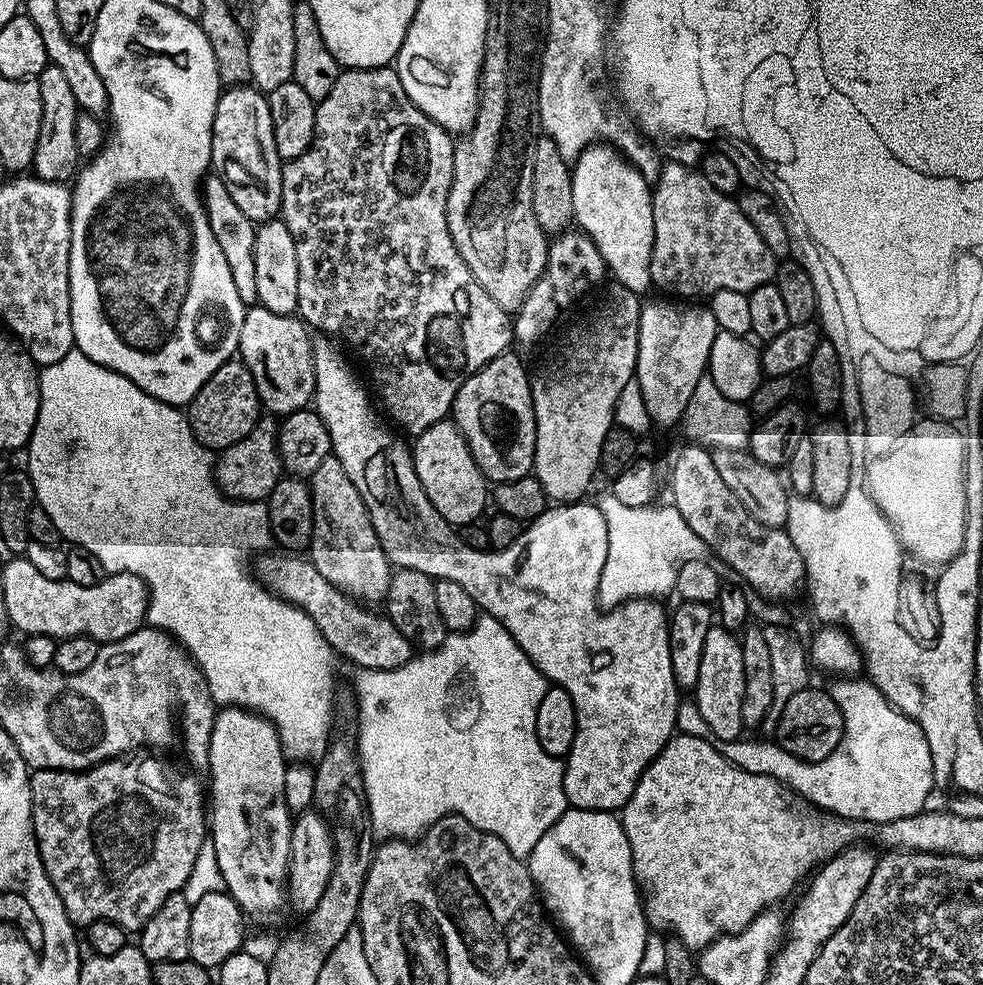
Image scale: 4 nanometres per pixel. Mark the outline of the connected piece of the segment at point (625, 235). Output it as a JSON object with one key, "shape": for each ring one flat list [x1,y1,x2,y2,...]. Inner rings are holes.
{"shape":[[592,142,571,165,574,224,598,246,605,269,619,287,644,294,653,287,650,254,654,250,654,210,650,182,611,143]]}

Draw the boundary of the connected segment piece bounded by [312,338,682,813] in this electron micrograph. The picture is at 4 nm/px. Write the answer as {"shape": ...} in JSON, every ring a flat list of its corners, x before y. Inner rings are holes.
{"shape":[[316,338,312,341,312,357,314,358,314,374,316,375,314,411,322,418,326,430,330,434,334,455,342,462,346,474,350,474,350,482,354,482,358,494,362,494,362,502,370,514,370,522,378,534,382,550,396,568,418,570,422,574,432,577,433,581,449,580,450,582,458,582,458,586,462,586,462,590,466,590,466,594,470,594,470,598,474,598,477,609,481,613,490,615,495,620,500,620,502,626,506,626,506,630,514,638,514,642,518,642,518,646,524,651,526,658,530,658,533,669,539,672,543,679,551,682,553,685,564,688,566,694,570,694,570,702,574,702,574,710,576,711,576,733,574,734,574,742,572,743,572,748,568,751,564,766,564,789,566,790,566,798,569,805,574,808,589,808,591,812,615,813,617,810,623,809,624,804,630,798,630,794,634,794,634,786,638,786,640,775,647,770,652,759,660,755,660,751,667,746,669,740,672,739,677,731,676,708,679,706,682,696,674,682,674,670,670,666,669,613,666,611,666,608,664,612,663,606,660,605,663,603,656,598,627,600,626,603,619,604,617,608,601,609,596,599,596,591,598,590,598,582,602,574,602,566,606,562,608,539,606,538,606,522,602,518,602,510,595,503,560,502,555,506,549,506,537,520,531,521,525,527,523,534,518,538,518,542,512,543,511,546,506,546,506,550,479,552,470,546,466,546,466,542,461,540,459,535,453,531,449,523,442,518,442,514,438,514,438,510,434,510,434,506,428,497,428,491,422,486,422,482,416,473,416,462,409,445,407,448,402,441,395,440,380,425,380,420,376,417,375,410,368,405,367,390,352,377,352,372,348,369,347,362,327,343,331,344,324,338]]}

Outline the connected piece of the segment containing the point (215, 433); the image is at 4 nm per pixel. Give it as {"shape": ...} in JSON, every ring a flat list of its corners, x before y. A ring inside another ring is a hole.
{"shape":[[233,358,218,366,218,370,206,381,202,390,198,390,192,403,187,405,186,415,197,442,205,449,223,450,246,438,257,420,261,419,262,405,254,386,254,378,243,360]]}

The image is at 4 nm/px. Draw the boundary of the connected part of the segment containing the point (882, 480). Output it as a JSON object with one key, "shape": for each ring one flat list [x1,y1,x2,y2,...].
{"shape":[[937,418,916,425,903,442,869,459,866,487,897,530,900,545,928,564,942,566,964,546,964,438,959,427]]}

